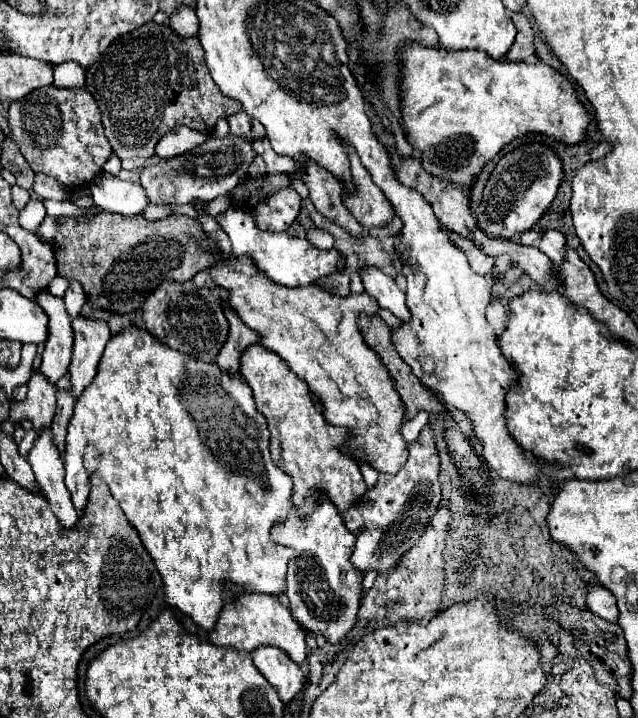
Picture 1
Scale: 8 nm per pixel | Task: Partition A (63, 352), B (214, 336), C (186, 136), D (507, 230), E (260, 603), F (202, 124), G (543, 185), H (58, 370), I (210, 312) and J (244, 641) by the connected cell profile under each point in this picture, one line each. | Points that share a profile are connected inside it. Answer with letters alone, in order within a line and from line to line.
A H
B I
C
D G
E J
F

